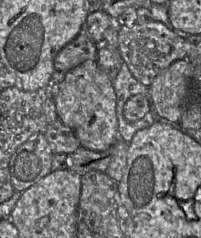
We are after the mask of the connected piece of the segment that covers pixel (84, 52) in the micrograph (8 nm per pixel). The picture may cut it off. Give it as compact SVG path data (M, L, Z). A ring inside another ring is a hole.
M85 22L79 34L56 55L50 86L62 82L68 71L85 61L96 60L97 53L98 45L90 38Z

